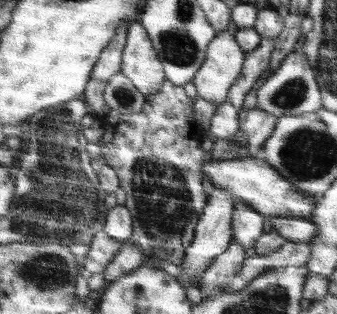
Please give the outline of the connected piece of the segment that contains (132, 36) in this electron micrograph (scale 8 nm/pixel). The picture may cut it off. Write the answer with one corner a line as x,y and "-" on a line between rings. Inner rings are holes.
139,22
131,23
128,27
120,72
130,79
145,98
158,93
165,82
162,62
146,29

